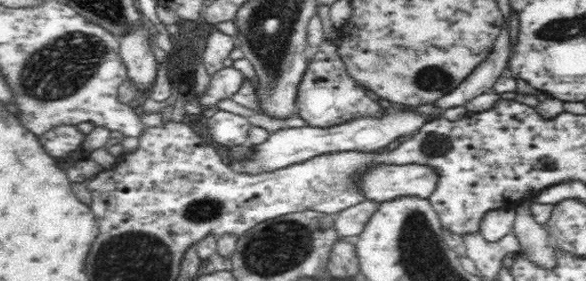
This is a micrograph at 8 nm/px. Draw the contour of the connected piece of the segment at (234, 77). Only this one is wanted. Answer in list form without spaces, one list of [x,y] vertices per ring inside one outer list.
[[[224,67],[210,77],[207,90],[199,96],[200,108],[214,108],[220,100],[230,98],[241,85],[243,75],[234,67]]]

